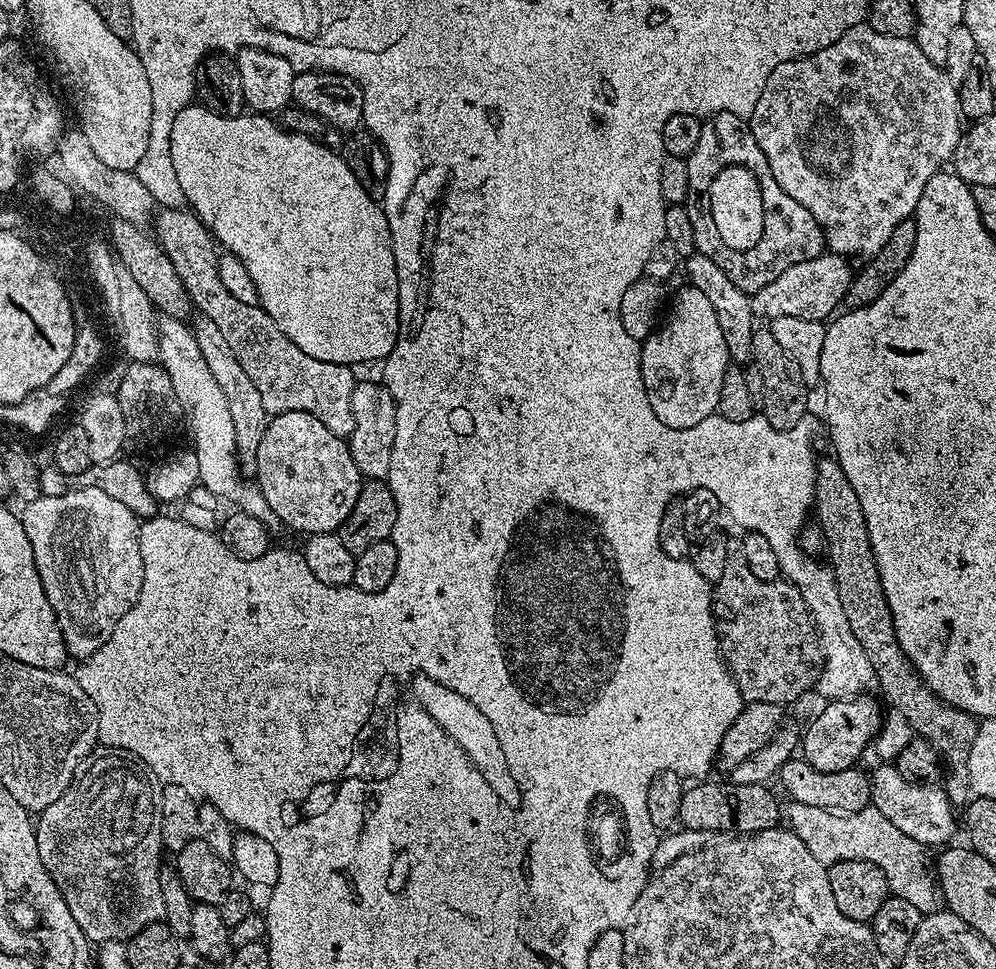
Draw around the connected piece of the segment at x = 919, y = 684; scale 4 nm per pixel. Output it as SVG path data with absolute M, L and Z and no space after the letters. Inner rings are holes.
M822 455L816 463L816 492L814 518L820 523L820 532L824 535L824 544L828 547L827 563L830 565L837 583L839 601L843 612L850 622L851 632L858 638L859 645L865 651L866 659L873 666L875 687L884 695L883 703L891 710L902 714L909 723L909 729L917 737L932 744L943 761L942 787L948 800L954 806L967 805L970 799L968 787L968 759L970 746L974 746L974 734L977 717L968 712L950 706L938 698L924 685L920 673L906 658L902 646L896 637L890 606L882 590L876 559L870 546L866 530L866 518L862 514L862 502L850 486L850 478L842 466L831 455Z

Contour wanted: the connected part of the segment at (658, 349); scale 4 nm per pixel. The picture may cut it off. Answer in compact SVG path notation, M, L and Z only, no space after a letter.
M685 286L676 292L676 297L671 297L670 308L672 304L672 313L657 327L656 331L648 335L647 340L643 341L640 349L640 373L642 374L642 382L646 390L646 398L650 402L650 410L654 410L654 414L658 418L660 424L672 427L688 427L691 424L697 424L707 416L713 415L718 406L718 394L722 394L722 378L726 374L726 370L730 367L728 359L728 351L726 350L726 338L722 338L722 326L718 326L718 314L714 314L714 306L710 306L710 298L706 298L706 294L702 294L702 290Z

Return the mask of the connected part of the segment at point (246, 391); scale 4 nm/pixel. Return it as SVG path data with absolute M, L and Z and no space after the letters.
M199 314L193 315L190 327L198 342L198 347L202 349L202 358L206 358L206 363L214 373L218 386L222 386L222 395L226 397L226 402L230 405L230 415L234 417L236 457L240 463L241 473L248 478L255 477L258 445L262 443L262 434L266 434L266 426L270 419L266 406L262 406L262 394L258 394L254 382L250 382L250 378L246 375L246 370L242 370L242 362L234 358L234 350L230 350L230 345L226 342L222 330L218 330L218 326L210 322L210 318Z

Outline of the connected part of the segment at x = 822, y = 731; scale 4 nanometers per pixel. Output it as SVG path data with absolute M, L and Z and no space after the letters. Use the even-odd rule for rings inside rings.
M871 695L845 696L844 699L829 699L825 708L812 720L812 725L804 732L804 752L802 758L814 770L833 772L846 770L857 763L856 759L868 748L868 743L882 728L882 708L875 704Z

